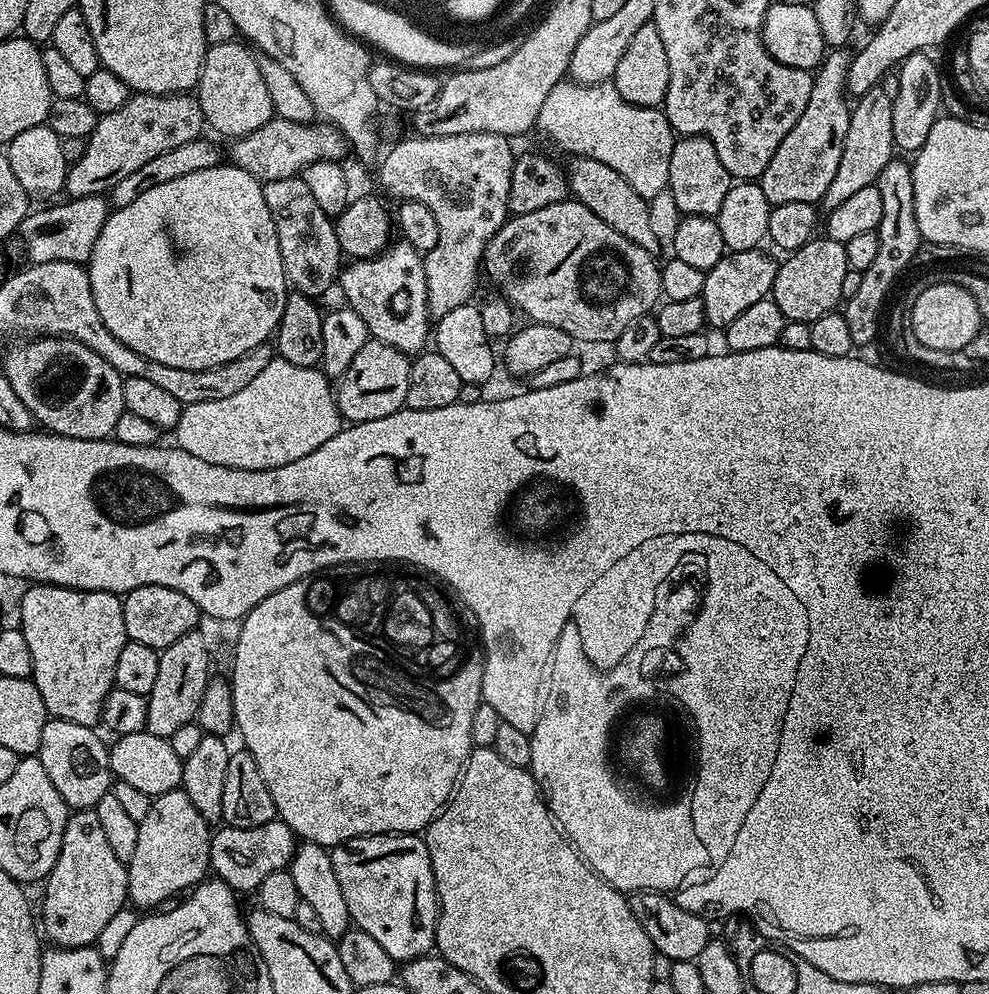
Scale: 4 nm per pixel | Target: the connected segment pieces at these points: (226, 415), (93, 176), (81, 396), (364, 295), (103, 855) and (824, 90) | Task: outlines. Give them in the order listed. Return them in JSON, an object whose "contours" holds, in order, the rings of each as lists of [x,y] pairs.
{"contours":[[[[273,358],[266,370],[259,372],[258,378],[254,378],[250,386],[238,390],[238,394],[230,394],[230,398],[218,398],[214,402],[183,405],[174,429],[175,447],[194,454],[194,458],[202,458],[202,462],[238,470],[257,472],[298,462],[298,458],[306,458],[310,450],[318,450],[322,442],[330,442],[330,438],[334,438],[342,427],[334,388],[328,384],[331,384],[329,377],[319,367],[294,366],[291,362]]],[[[169,94],[167,96],[129,95],[128,101],[118,110],[105,112],[99,117],[94,130],[86,138],[82,158],[67,169],[63,191],[69,197],[98,196],[107,193],[122,178],[134,174],[146,162],[158,158],[158,154],[166,154],[166,150],[174,150],[174,146],[182,146],[186,142],[197,139],[200,131],[205,131],[204,115],[200,109],[200,101],[192,94]]],[[[45,335],[33,340],[33,344],[24,344],[17,352],[6,353],[2,366],[14,394],[22,400],[33,421],[58,436],[109,439],[116,431],[118,418],[126,411],[125,377],[81,340],[66,335]]],[[[406,243],[395,244],[371,258],[349,263],[352,265],[339,273],[338,288],[348,299],[347,307],[353,308],[362,322],[366,322],[371,339],[382,340],[405,354],[419,354],[430,340],[426,270],[421,253]]],[[[76,810],[66,822],[66,830],[62,834],[62,846],[58,858],[54,862],[52,872],[43,881],[44,887],[44,920],[42,916],[42,932],[53,940],[59,948],[86,948],[95,945],[96,939],[108,928],[108,923],[116,916],[116,911],[126,904],[128,897],[128,870],[125,861],[114,855],[98,822],[95,810]]],[[[832,50],[825,55],[824,63],[815,73],[810,102],[806,102],[802,118],[798,118],[798,122],[794,122],[794,130],[782,138],[778,150],[774,150],[774,158],[770,158],[766,170],[758,177],[762,194],[766,194],[769,204],[816,204],[823,201],[826,190],[830,190],[830,182],[834,182],[834,174],[838,171],[838,162],[842,158],[850,115],[849,101],[844,101],[850,63],[849,53],[846,53],[844,50]]]]}

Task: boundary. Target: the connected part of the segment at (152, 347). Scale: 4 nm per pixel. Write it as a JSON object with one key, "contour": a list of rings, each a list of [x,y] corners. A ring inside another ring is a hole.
{"contour":[[[221,162],[215,168],[206,170],[194,170],[194,174],[182,174],[182,178],[174,178],[174,182],[162,182],[162,186],[146,190],[146,194],[138,194],[138,198],[134,198],[130,206],[109,211],[108,219],[98,234],[98,242],[94,242],[94,250],[86,261],[86,267],[90,290],[94,294],[94,306],[98,306],[98,314],[102,314],[106,330],[110,330],[110,334],[118,342],[122,342],[139,356],[162,366],[178,366],[178,370],[210,370],[210,366],[222,366],[246,354],[246,350],[265,343],[277,331],[290,293],[274,218],[270,214],[270,206],[266,206],[264,184],[231,162]]]}

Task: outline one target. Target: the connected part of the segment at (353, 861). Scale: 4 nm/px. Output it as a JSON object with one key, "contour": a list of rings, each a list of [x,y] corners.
{"contour":[[[419,835],[359,836],[337,844],[330,855],[355,927],[370,934],[397,962],[418,960],[433,951],[438,915],[436,883],[428,847]]]}

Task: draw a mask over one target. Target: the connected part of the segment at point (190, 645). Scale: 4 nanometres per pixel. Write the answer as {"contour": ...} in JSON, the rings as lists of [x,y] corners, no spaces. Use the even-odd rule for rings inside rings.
{"contour":[[[200,630],[187,632],[178,638],[178,642],[160,652],[158,682],[154,682],[154,690],[146,697],[149,717],[160,722],[168,721],[169,724],[193,723],[200,708],[200,695],[209,679],[208,644]]]}

